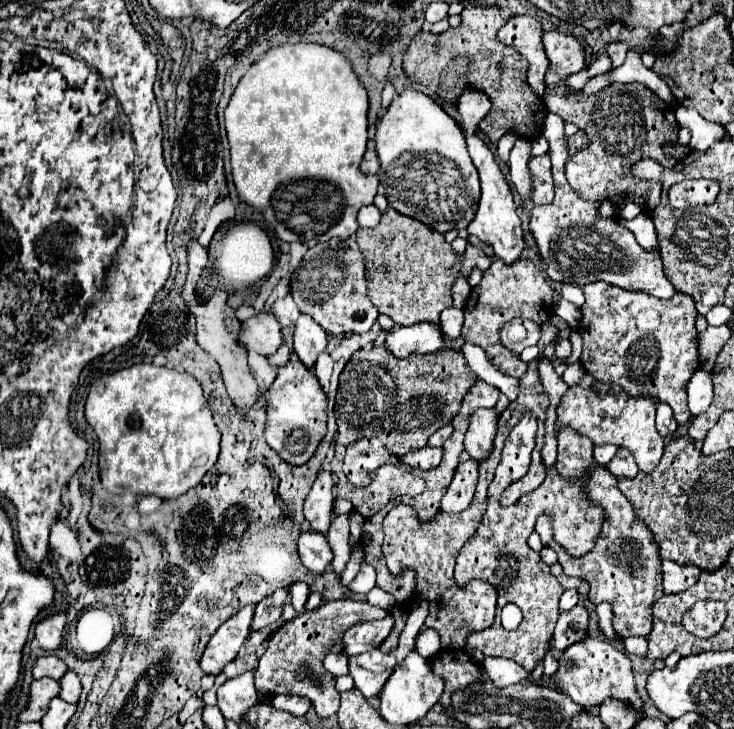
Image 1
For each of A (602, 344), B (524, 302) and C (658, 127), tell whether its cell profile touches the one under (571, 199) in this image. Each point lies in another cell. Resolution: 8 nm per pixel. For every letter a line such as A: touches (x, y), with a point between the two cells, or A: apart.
A: touches (629, 289)
B: touches (546, 275)
C: touches (573, 189)

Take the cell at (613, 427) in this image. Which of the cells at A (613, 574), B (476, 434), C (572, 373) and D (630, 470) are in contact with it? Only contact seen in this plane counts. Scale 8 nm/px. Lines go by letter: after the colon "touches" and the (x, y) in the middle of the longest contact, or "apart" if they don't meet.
A: touches (578, 433)
B: apart
C: touches (578, 382)
D: touches (632, 456)

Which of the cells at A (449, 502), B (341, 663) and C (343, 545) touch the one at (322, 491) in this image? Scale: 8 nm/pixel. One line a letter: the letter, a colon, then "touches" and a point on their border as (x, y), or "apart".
A: apart
B: apart
C: touches (329, 526)

